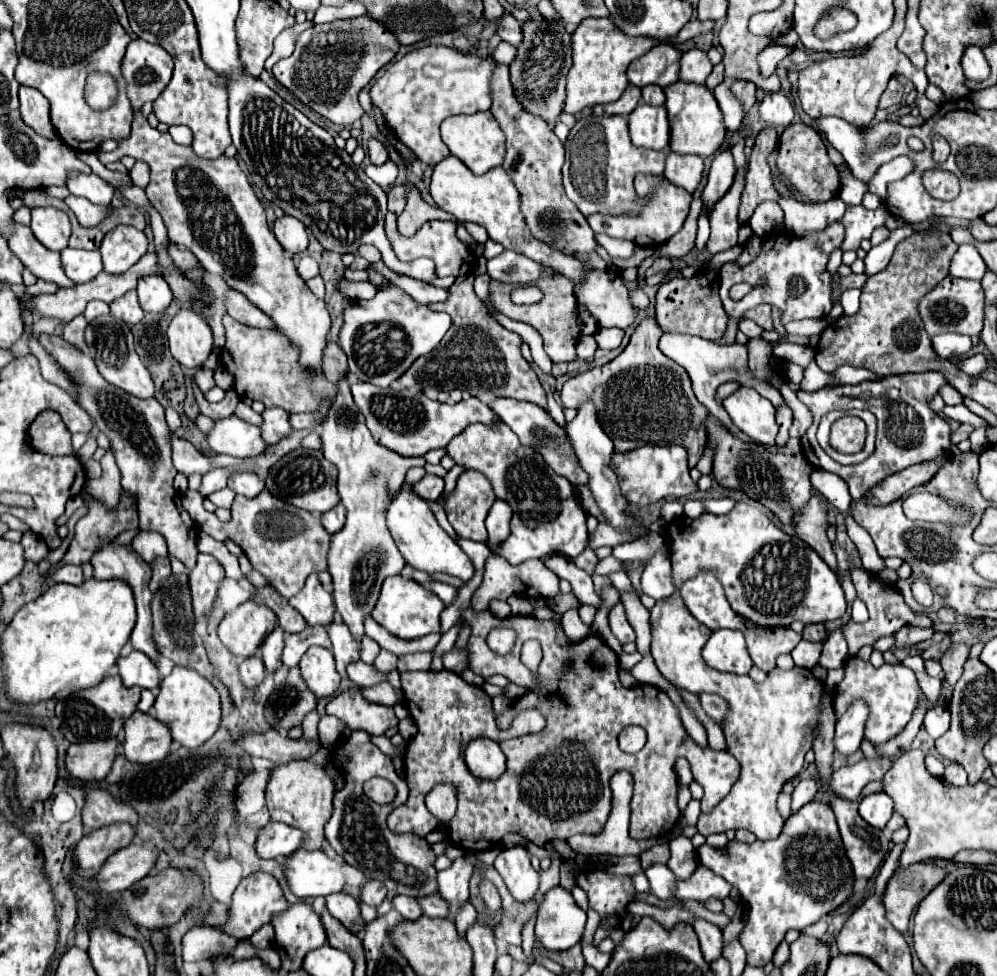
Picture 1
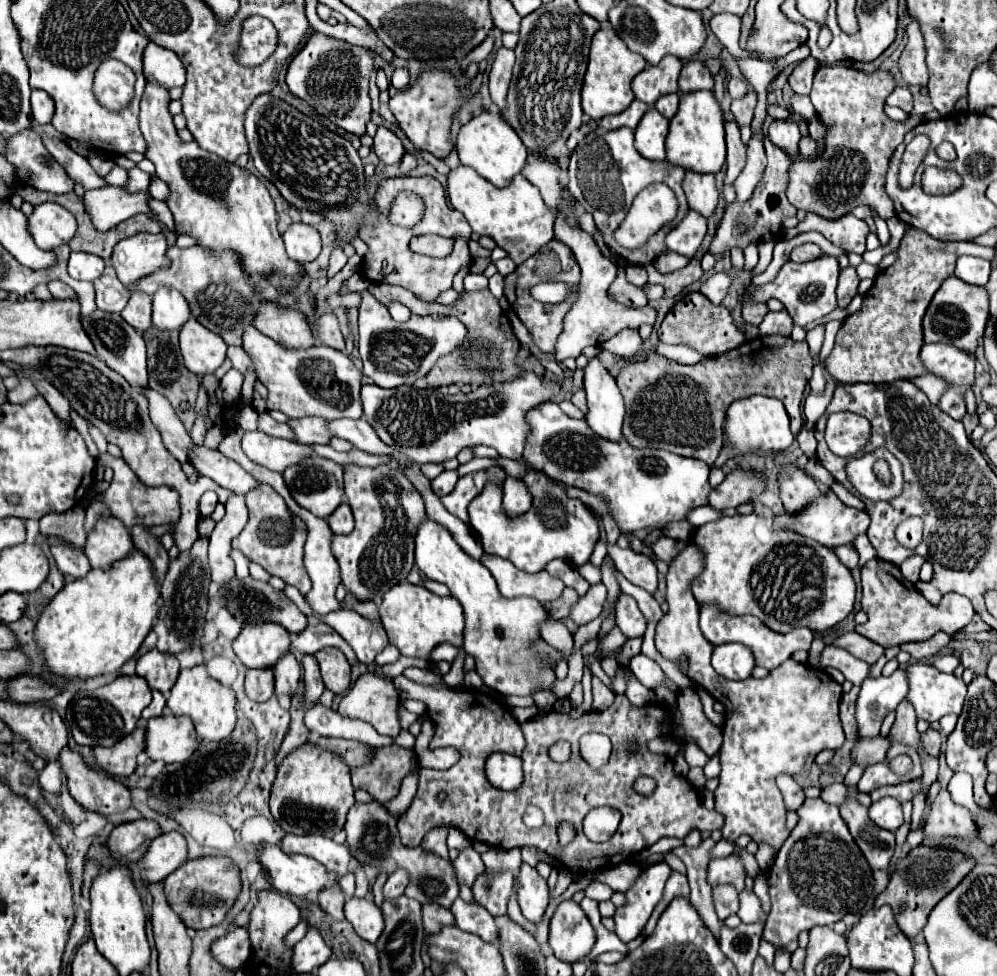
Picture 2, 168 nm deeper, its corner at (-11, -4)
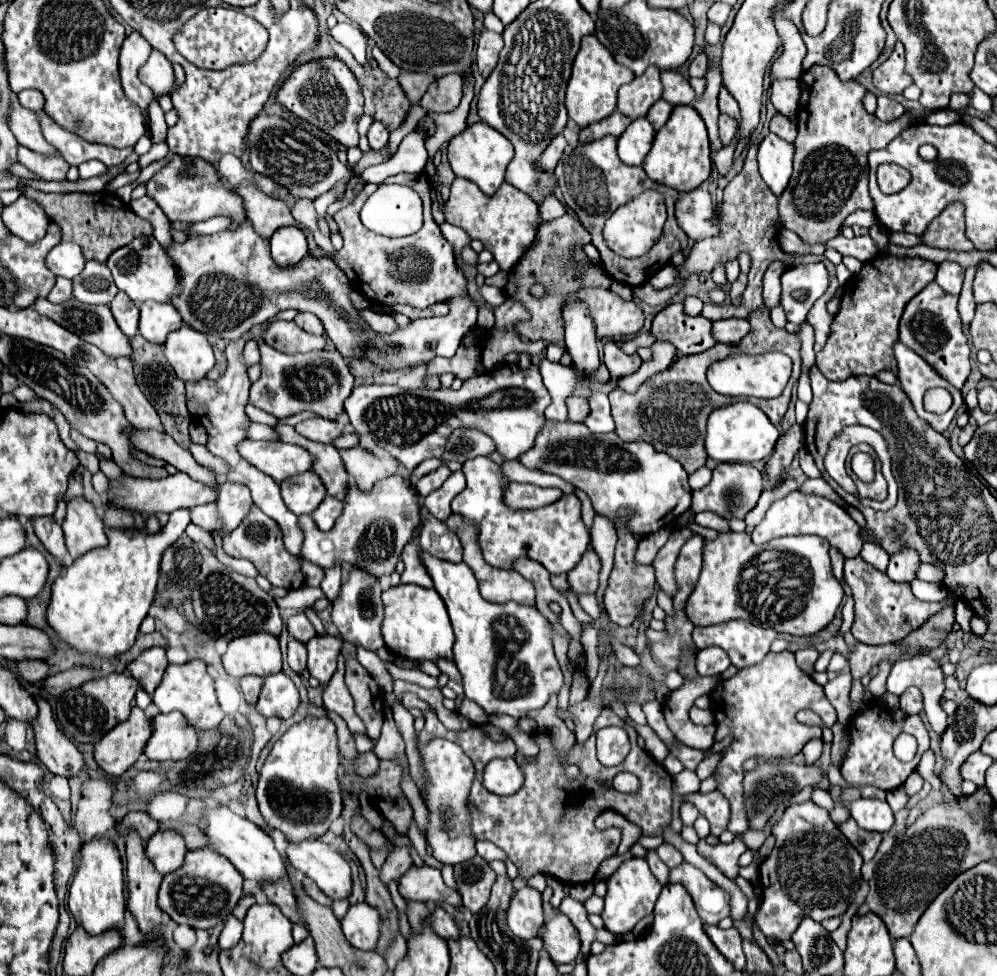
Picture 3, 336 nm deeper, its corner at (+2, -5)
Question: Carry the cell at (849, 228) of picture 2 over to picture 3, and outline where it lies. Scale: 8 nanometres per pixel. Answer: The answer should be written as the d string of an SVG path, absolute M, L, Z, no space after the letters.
M856 210L854 214L850 214L850 216L846 218L844 224L848 224L848 226L858 224L858 226L870 228L872 224L876 224L876 216L874 216L874 212L870 212L870 210Z

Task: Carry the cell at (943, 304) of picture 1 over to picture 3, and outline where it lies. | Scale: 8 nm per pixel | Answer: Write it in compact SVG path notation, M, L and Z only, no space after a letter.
M930 282L906 304L898 328L898 340L910 350L914 350L918 356L924 356L924 360L932 364L932 368L936 368L940 376L944 376L944 380L948 380L954 388L962 390L970 374L970 346L968 338L962 332L962 322L956 304L956 296L948 296L936 282Z

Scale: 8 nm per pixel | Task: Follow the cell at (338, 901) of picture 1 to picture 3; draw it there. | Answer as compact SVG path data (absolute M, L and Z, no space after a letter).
M354 904L342 920L346 940L358 950L374 950L380 938L380 912L370 904Z

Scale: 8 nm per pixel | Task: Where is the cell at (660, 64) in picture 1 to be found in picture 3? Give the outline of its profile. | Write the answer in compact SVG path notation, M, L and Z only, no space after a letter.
M648 68L644 76L636 76L630 84L624 84L618 90L618 110L630 120L642 118L648 114L650 106L662 98L660 72Z

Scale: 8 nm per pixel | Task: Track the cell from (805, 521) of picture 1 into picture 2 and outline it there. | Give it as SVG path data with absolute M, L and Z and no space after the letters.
M785 467L783 473L779 475L779 483L785 511L789 511L791 515L805 509L813 499L823 495L817 483L797 467Z

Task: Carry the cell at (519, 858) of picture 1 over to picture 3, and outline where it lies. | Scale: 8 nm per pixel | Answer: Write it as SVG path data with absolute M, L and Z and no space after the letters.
M522 886L516 890L512 904L508 908L508 926L522 940L532 940L540 936L544 926L542 918L542 896L538 890L530 886Z

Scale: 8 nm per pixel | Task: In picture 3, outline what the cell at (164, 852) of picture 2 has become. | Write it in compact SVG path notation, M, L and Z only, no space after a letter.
M160 830L146 842L146 854L160 874L170 874L184 864L188 848L180 832Z

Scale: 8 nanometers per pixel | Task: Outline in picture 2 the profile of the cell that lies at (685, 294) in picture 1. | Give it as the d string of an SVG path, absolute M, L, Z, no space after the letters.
M693 291L693 293L687 293L681 301L677 301L675 307L667 313L667 317L659 327L659 341L687 343L691 347L697 347L699 351L705 351L707 355L719 355L719 353L737 349L741 343L745 343L745 335L737 329L725 305L713 305L703 293Z

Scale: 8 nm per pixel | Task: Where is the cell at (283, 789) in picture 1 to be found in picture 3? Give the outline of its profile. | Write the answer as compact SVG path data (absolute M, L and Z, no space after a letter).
M306 716L302 722L290 726L268 754L256 788L258 806L268 826L284 832L290 842L322 836L342 812L338 768L338 738L330 718Z

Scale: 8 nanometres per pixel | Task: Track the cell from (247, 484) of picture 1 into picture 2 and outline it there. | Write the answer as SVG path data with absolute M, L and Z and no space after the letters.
M193 447L191 465L201 475L213 479L217 485L221 485L233 493L239 493L239 495L245 495L259 485L257 479L253 479L237 463L233 463L231 459L227 459L225 455L221 455L215 449L209 449L209 447Z

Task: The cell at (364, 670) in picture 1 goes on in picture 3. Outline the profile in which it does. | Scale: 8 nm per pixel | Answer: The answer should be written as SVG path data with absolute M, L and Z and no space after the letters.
M298 612L298 614L290 616L286 626L288 626L288 634L290 634L292 638L296 638L296 640L300 640L300 642L304 642L304 644L316 636L314 626L312 626L312 624L310 624L310 620L304 616L304 612Z

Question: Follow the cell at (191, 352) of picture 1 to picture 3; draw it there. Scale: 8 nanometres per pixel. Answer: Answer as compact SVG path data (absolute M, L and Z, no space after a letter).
M182 326L180 330L168 334L164 356L176 376L184 382L202 380L216 364L208 338L190 326Z

